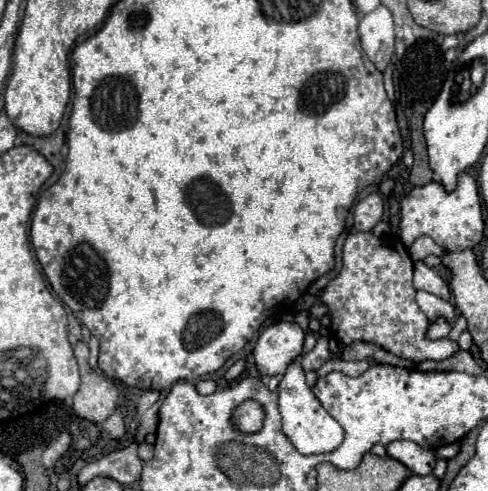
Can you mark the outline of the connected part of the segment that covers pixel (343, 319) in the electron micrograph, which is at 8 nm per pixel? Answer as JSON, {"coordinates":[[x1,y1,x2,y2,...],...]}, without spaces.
{"coordinates":[[350,233,344,243,342,271,326,285,320,301,328,305,332,315,332,333,342,343,354,341,374,343,394,355,414,363,434,359,444,361,460,347,456,341,444,337,430,341,426,337,428,319,416,303,416,289,412,287,412,259,400,242,390,244,374,233]]}

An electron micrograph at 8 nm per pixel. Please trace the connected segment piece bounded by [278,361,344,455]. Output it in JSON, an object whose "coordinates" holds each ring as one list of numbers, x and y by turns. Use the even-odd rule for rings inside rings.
{"coordinates":[[294,361,286,369,286,373,282,377,282,381,278,385,278,401,280,401,282,423,284,423,284,435,290,439,290,443,302,455,330,453,330,451,334,451,342,443,344,429,340,427,340,423,336,423,336,419,332,419,332,415,328,415,328,411,316,399,316,395,312,393,312,389,306,385,304,369,300,367,298,361]]}

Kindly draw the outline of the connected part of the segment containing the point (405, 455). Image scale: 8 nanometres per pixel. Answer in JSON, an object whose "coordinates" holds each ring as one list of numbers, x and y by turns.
{"coordinates":[[392,441,386,451,416,475,430,475,436,463,436,455,430,449,422,449,412,441]]}

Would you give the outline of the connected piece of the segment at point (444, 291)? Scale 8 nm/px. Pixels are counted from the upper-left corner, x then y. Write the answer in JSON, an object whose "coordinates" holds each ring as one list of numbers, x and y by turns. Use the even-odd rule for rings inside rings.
{"coordinates":[[422,261,414,263,414,287,424,289,428,293,434,293,442,299,450,299,450,289,444,283,444,279,432,267,428,267]]}

